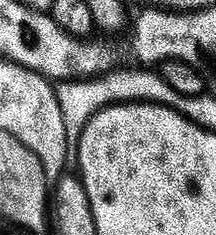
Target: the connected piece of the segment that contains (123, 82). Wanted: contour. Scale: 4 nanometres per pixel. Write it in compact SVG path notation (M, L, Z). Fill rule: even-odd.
M136 69L137 72L123 72L116 70L106 76L82 82L65 82L58 87L59 101L62 104L63 113L66 116L66 126L73 138L82 135L88 122L101 109L111 107L113 104L126 103L153 103L162 104L164 107L172 107L173 94L176 87L170 85L165 79L151 70Z

